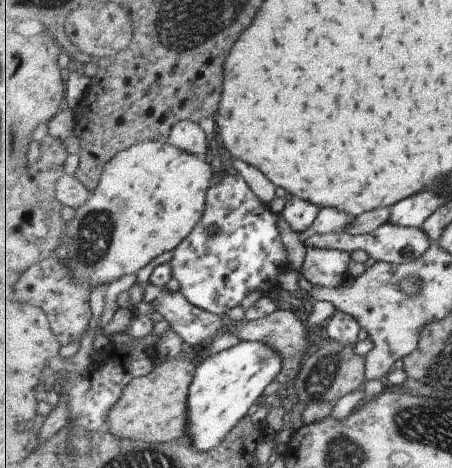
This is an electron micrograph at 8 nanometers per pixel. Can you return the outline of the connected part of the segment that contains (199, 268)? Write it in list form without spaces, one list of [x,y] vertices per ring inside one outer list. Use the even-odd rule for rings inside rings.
[[[241,174],[225,177],[226,179],[221,179],[219,184],[210,188],[206,193],[206,211],[202,220],[199,220],[191,235],[187,236],[187,239],[173,252],[169,262],[174,278],[179,282],[180,290],[189,303],[202,310],[223,316],[231,308],[241,304],[243,298],[247,298],[253,292],[261,292],[261,296],[273,290],[278,292],[281,289],[279,276],[290,270],[287,268],[289,250],[279,230],[279,213],[273,214],[273,210],[250,188]],[[209,228],[215,233],[211,234]]]

